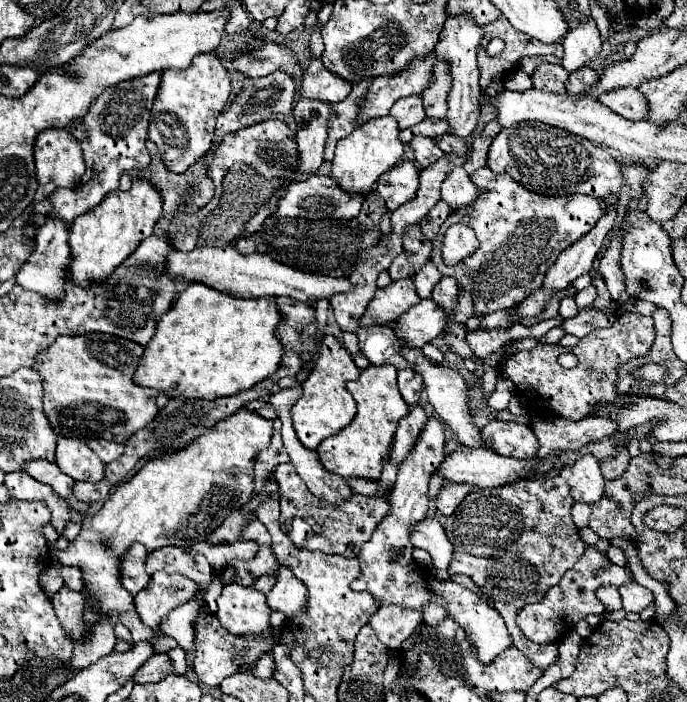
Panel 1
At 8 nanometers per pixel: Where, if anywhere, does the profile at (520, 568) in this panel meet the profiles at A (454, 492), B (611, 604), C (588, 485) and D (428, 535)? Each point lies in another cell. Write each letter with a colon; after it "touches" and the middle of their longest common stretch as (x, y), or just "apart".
A: touches (461, 501)
B: apart
C: touches (568, 486)
D: touches (452, 550)

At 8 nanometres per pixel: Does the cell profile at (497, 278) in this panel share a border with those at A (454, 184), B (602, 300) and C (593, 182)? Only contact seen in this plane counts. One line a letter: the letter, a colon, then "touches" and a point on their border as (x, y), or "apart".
A: touches (477, 194)
B: apart
C: touches (540, 193)

